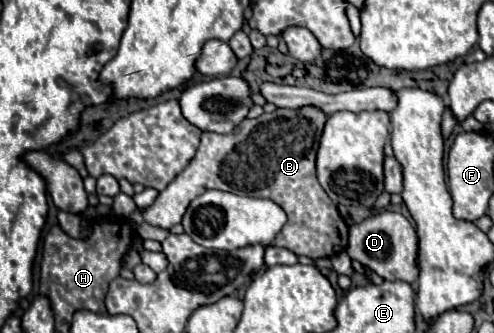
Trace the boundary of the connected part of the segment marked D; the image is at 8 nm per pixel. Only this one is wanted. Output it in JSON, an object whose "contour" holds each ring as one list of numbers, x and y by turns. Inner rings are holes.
{"contour":[[382,211,378,215,364,219,360,225,350,227,346,253,350,255,350,259,356,259,362,265,370,267,386,281,400,279,406,283,414,283,420,273,420,267,416,261,416,249,418,249,418,237,412,223,400,213]]}

